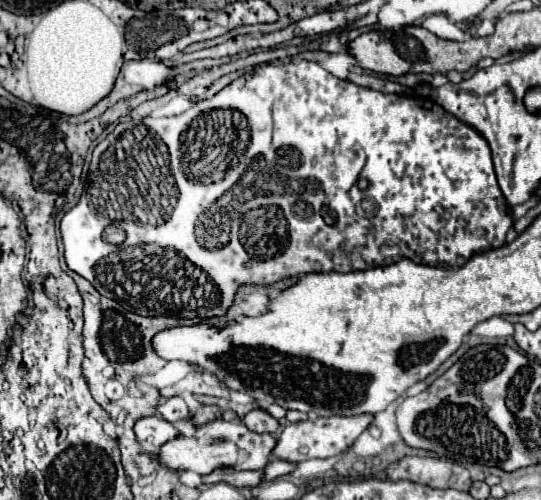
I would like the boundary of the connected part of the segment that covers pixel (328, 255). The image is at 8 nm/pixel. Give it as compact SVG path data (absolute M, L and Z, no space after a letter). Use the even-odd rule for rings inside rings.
M296 60L256 66L252 72L246 72L244 76L236 78L226 88L216 92L212 98L196 102L190 110L186 110L180 116L146 116L142 120L124 120L116 124L116 128L92 150L88 186L82 192L78 204L62 216L60 230L68 268L86 278L102 296L112 298L124 304L130 312L142 316L176 314L188 320L204 320L226 314L226 310L232 306L236 288L242 284L268 286L290 274L304 276L308 272L352 272L388 266L398 262L400 256L406 256L406 248L414 248L414 262L424 262L422 252L426 252L426 264L430 266L460 268L472 258L472 254L498 248L506 242L506 232L512 228L512 214L506 210L506 200L496 182L488 142L484 140L484 136L476 132L476 128L460 124L460 120L446 114L432 100L358 88L348 80L334 78L316 62ZM102 258L108 258L108 268L94 268Z

